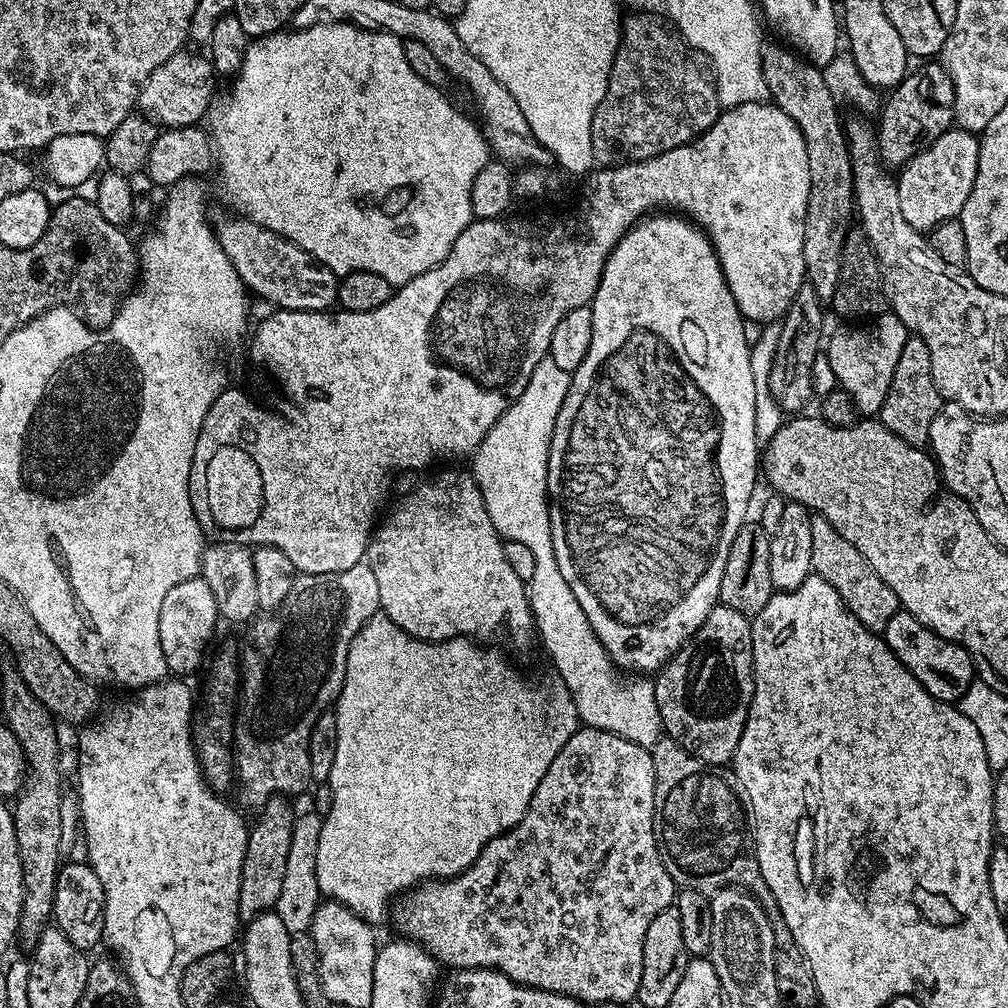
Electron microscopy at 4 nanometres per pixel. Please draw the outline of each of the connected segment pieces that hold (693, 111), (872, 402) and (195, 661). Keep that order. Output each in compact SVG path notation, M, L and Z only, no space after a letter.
M637 11L635 14L623 21L620 29L620 45L612 59L612 69L610 70L610 78L606 86L606 94L602 98L602 102L598 106L598 110L592 119L592 158L597 165L606 168L615 168L618 164L638 164L643 160L649 160L655 156L662 155L666 150L674 150L683 144L690 144L697 136L702 135L710 126L714 126L714 122L720 117L721 107L718 98L718 86L716 85L716 72L712 69L712 64L708 60L706 54L702 54L697 48L692 48L687 44L676 31L675 27L663 15L655 12Z
M891 312L881 313L865 324L844 324L826 344L826 355L834 369L836 382L854 402L857 413L872 418L879 413L890 390L899 355L910 335L908 328Z
M202 576L180 582L166 594L159 615L159 645L169 671L176 676L187 676L196 671L204 656L204 648L211 638L220 615L217 599L210 584Z

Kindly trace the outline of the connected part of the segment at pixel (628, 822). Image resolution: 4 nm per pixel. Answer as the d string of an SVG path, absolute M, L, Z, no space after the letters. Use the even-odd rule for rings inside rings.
M587 726L577 728L558 758L550 762L550 770L546 770L542 782L538 782L538 790L534 790L534 798L530 798L530 806L522 822L494 838L466 871L459 872L456 876L426 880L403 893L391 905L390 924L400 931L397 933L401 937L421 944L437 962L441 965L449 964L449 969L452 970L492 968L495 972L506 974L506 978L510 978L515 984L583 1000L588 1006L635 1001L638 982L642 982L642 946L646 942L646 930L650 930L650 922L654 922L654 918L658 918L662 910L673 907L678 891L670 874L666 874L666 866L662 866L662 858L658 854L654 838L655 785L654 762L649 749L613 732Z

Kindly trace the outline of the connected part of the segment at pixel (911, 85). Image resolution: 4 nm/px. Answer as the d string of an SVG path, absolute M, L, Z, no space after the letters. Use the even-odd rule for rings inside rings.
M924 62L921 68L913 67L904 80L887 93L888 101L879 109L880 128L878 124L878 147L880 159L885 165L903 166L922 150L926 150L943 132L953 127L954 117L954 82L950 80L950 74L944 69L943 63Z

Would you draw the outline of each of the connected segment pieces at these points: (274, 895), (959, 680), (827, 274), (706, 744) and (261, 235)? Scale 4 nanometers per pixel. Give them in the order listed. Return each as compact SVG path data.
M272 796L259 809L260 818L249 827L246 858L242 858L242 886L238 894L241 921L253 920L258 914L271 912L276 907L282 882L285 881L286 862L289 857L294 811L293 801L286 796Z
M898 611L890 622L886 622L883 633L884 641L890 646L890 650L922 682L922 686L934 698L945 702L959 701L960 696L967 690L966 678L974 678L974 669L966 668L962 662L962 647L960 644L951 644L938 634L934 634L922 622L915 620L910 613Z
M767 47L763 53L763 78L773 103L795 120L803 132L810 165L810 202L807 206L806 235L803 243L805 277L814 286L821 303L829 303L837 288L841 269L841 248L854 220L853 166L847 133L838 116L838 101L826 84L823 71L795 51Z
M717 603L692 639L660 669L654 683L663 731L702 763L731 765L754 694L751 619Z
M220 212L214 219L216 241L253 297L261 296L285 312L327 312L335 307L340 281L337 273L294 242L274 234L274 230L266 230L266 226L258 226L239 214L231 215Z

